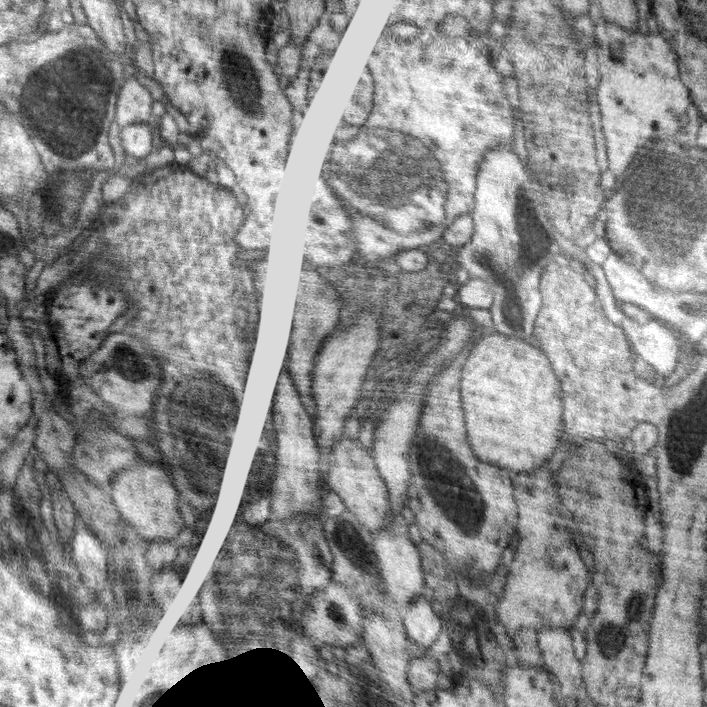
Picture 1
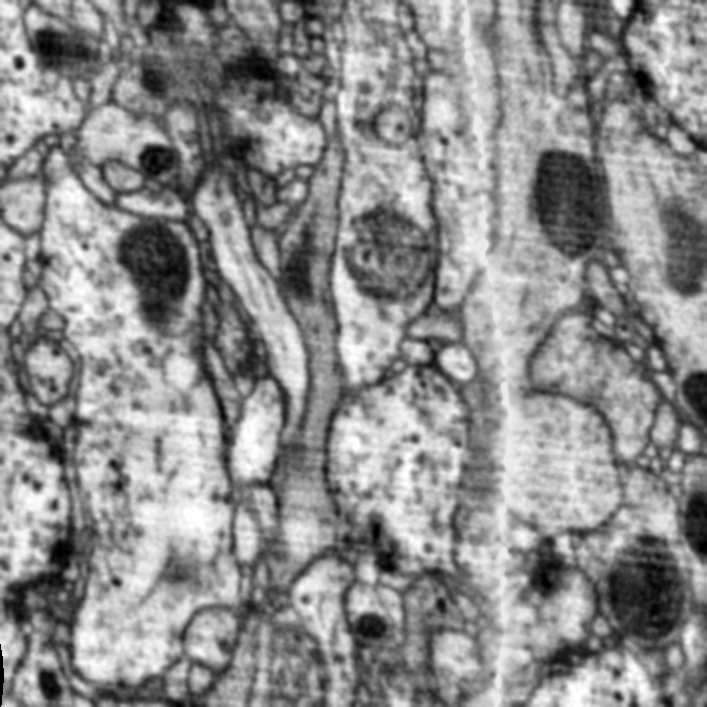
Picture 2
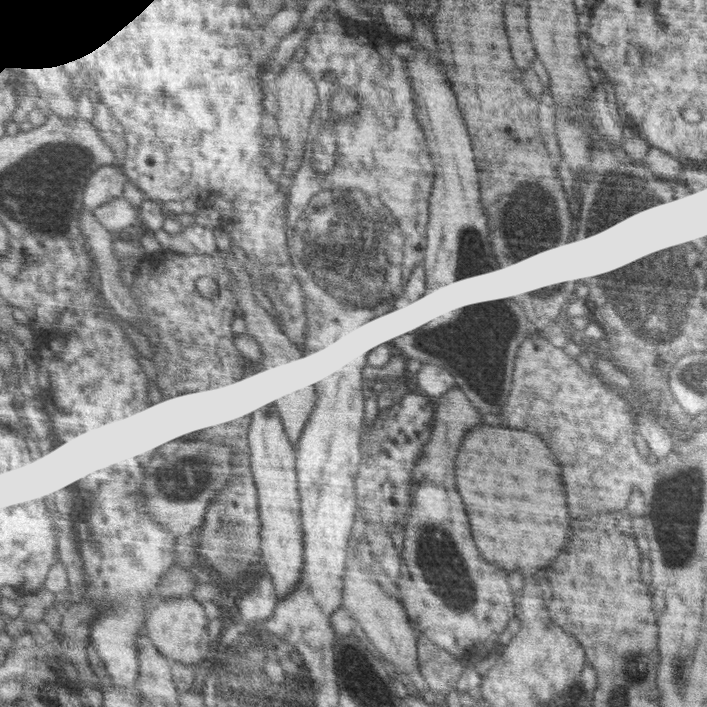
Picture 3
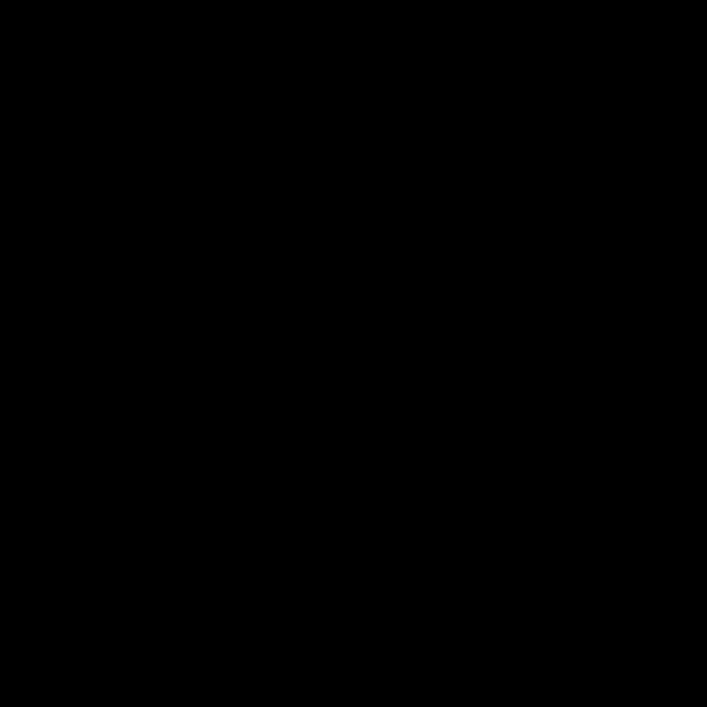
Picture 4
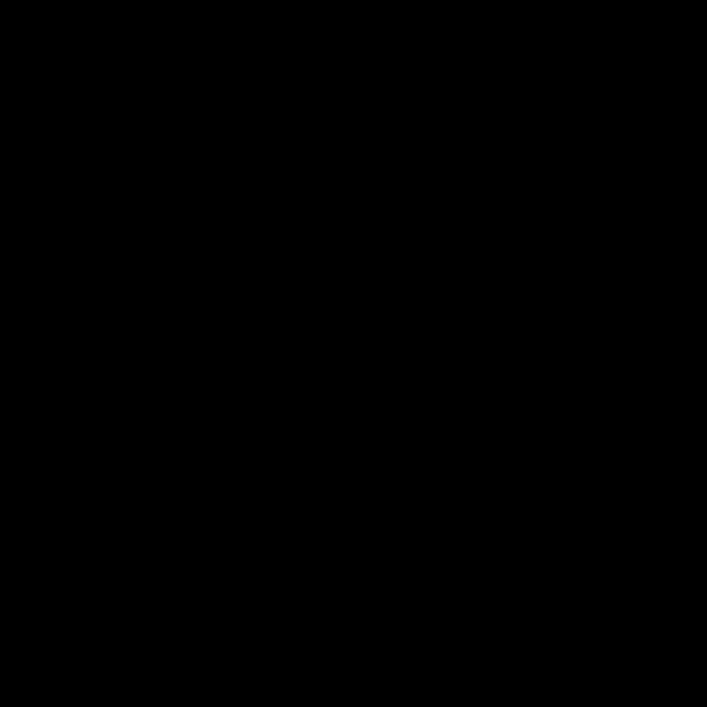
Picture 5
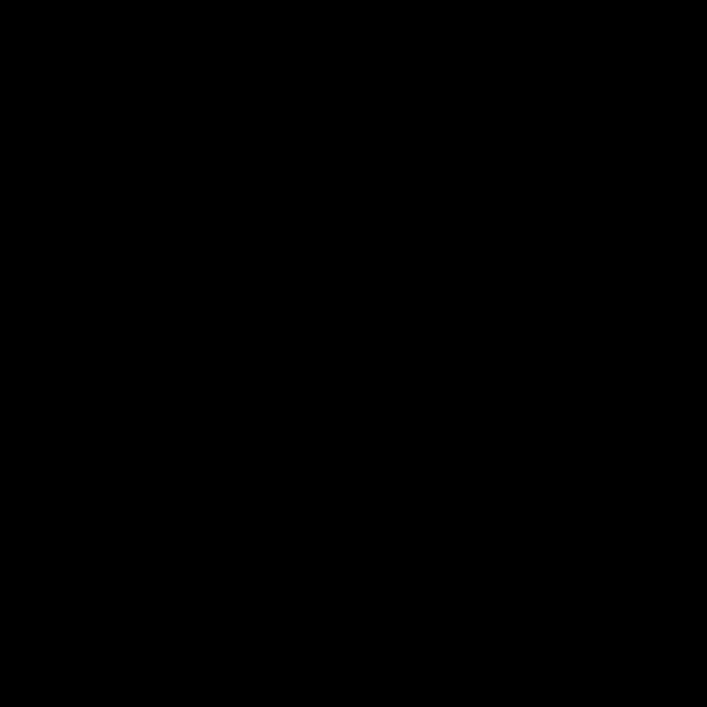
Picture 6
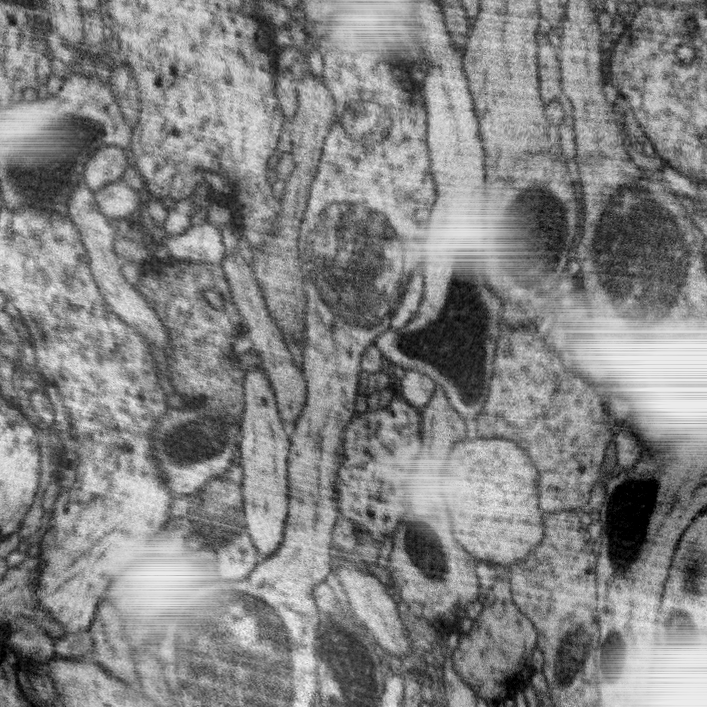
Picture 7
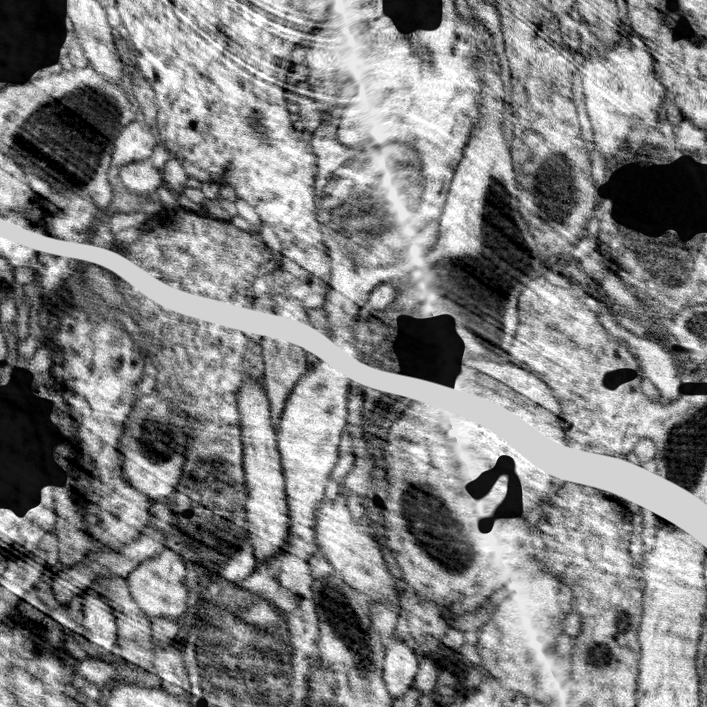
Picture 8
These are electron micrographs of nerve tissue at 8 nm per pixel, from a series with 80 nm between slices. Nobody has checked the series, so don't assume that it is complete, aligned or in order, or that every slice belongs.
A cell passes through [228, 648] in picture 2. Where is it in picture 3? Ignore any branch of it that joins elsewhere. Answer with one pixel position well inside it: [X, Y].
[177, 627]

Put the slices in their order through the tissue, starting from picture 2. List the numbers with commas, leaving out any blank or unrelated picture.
2, 7, 3, 8, 1

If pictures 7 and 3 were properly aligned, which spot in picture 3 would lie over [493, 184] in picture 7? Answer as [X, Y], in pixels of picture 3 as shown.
[484, 166]

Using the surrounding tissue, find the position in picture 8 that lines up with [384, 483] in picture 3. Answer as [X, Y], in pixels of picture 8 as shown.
[366, 440]

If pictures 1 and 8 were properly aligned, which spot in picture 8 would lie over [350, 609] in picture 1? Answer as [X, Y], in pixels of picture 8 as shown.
[333, 669]

